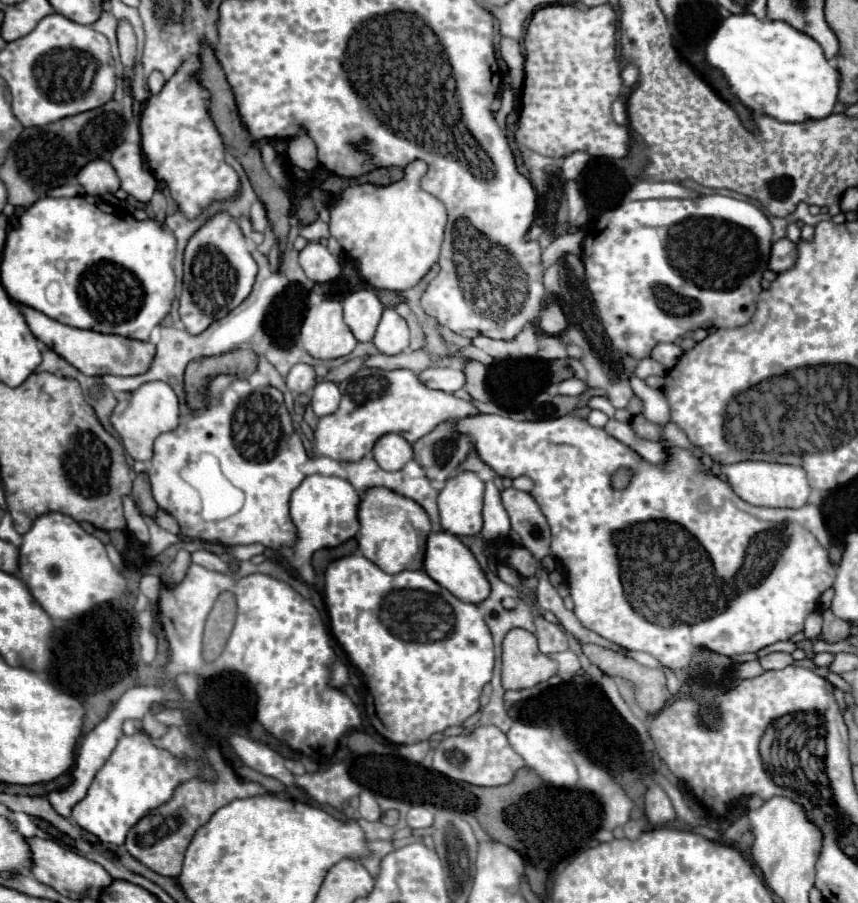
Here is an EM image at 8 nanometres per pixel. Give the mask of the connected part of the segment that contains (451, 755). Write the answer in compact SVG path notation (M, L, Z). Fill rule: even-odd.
M494 725L476 727L468 735L444 737L434 749L434 769L450 779L478 787L498 787L512 781L514 773L524 767L524 759L512 749L508 737Z

